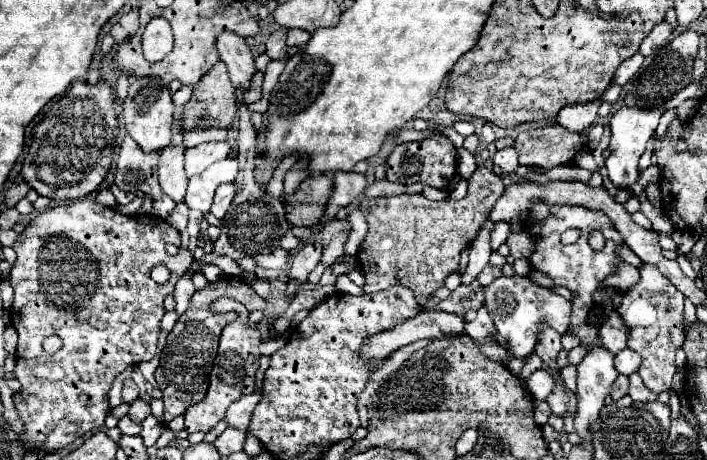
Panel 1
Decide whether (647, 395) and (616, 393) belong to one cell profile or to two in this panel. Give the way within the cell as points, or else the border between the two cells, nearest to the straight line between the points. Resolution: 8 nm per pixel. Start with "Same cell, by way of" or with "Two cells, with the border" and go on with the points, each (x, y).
Two cells, with the border (628, 395), (628, 389), (630, 384), (629, 377)

